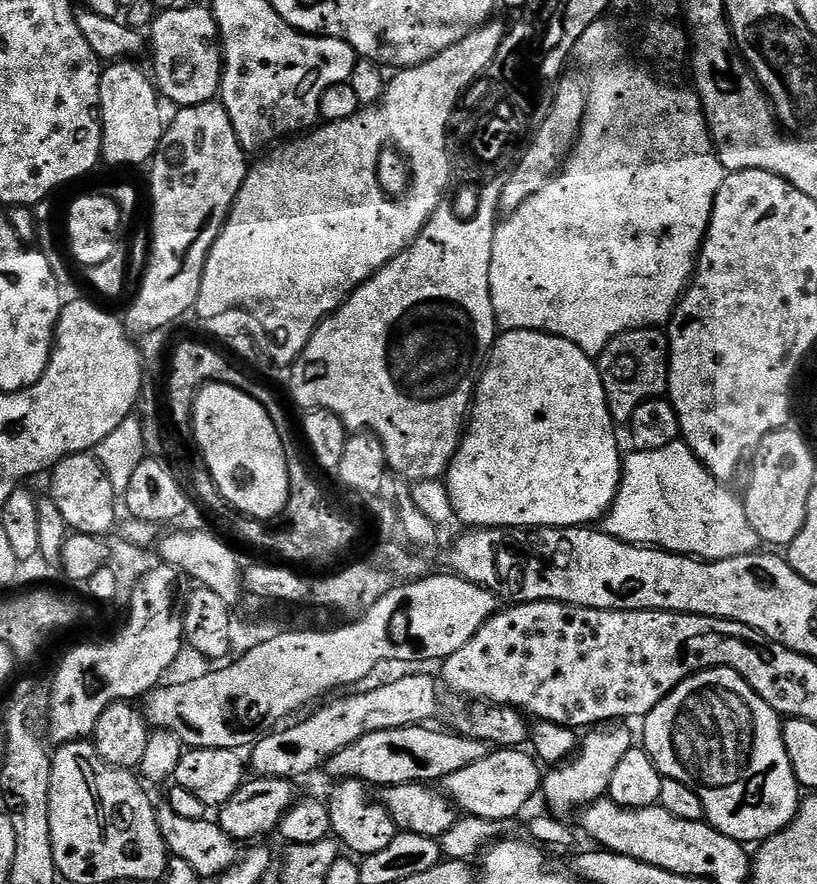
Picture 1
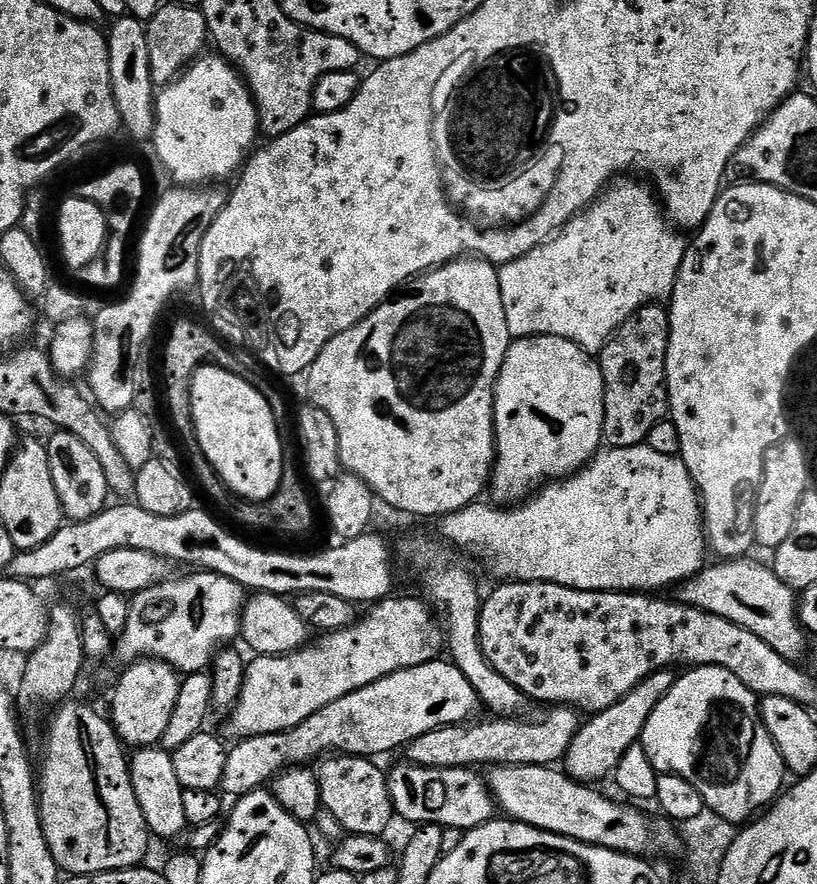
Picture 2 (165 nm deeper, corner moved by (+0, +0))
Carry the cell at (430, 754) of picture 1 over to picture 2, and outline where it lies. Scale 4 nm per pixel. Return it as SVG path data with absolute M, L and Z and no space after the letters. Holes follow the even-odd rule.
M552 706L547 709L548 712L545 716L540 716L537 720L524 720L528 718L488 718L492 720L480 720L477 724L475 722L467 722L463 724L452 724L446 725L444 728L436 728L430 730L429 733L422 734L421 737L418 737L417 740L407 745L406 753L408 752L407 759L413 764L421 764L424 768L471 768L475 769L476 764L488 764L487 766L499 766L502 764L543 764L545 766L556 766L561 763L568 755L568 747L570 742L574 742L574 738L578 734L582 723L582 716L577 709L571 706Z

